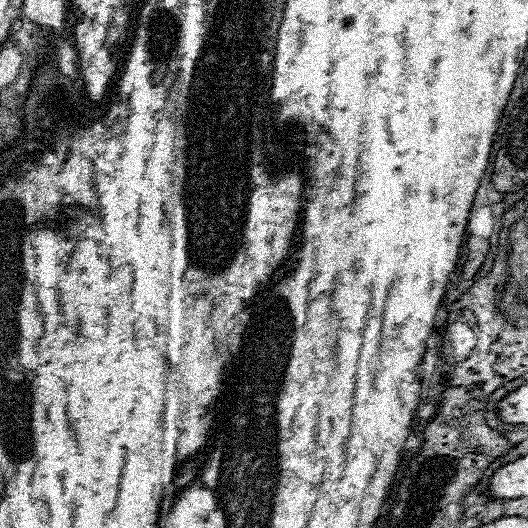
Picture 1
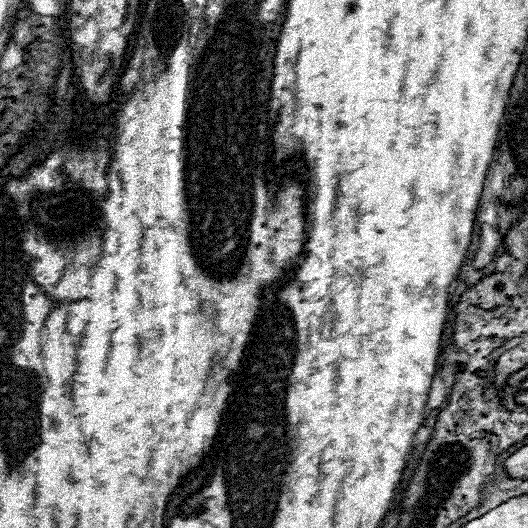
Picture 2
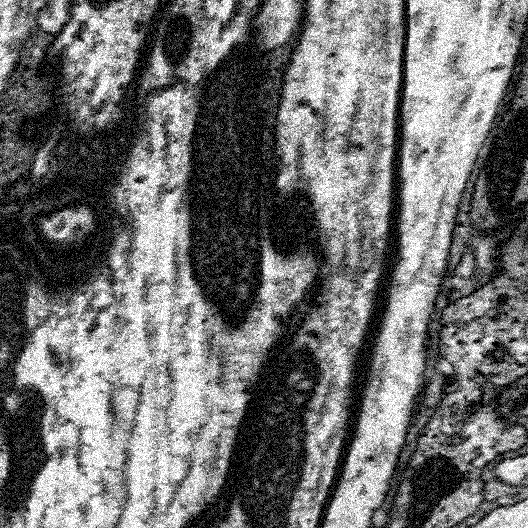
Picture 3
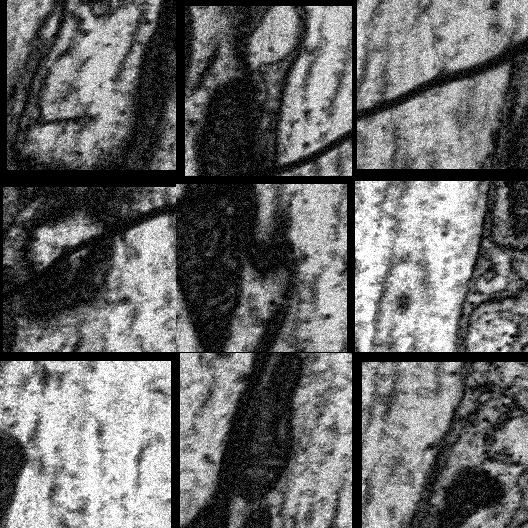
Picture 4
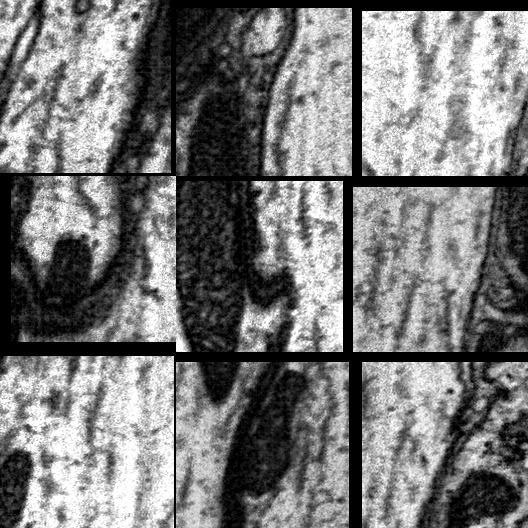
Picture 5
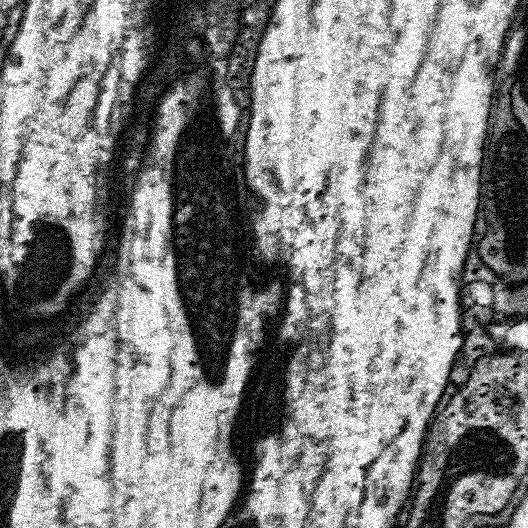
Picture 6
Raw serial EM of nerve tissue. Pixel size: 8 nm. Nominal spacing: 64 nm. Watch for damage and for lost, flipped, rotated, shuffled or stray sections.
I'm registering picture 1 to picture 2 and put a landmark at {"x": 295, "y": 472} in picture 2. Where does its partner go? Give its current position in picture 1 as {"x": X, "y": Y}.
{"x": 291, "y": 485}

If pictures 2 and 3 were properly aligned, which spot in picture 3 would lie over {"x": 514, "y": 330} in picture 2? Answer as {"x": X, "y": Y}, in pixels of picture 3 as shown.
{"x": 494, "y": 341}

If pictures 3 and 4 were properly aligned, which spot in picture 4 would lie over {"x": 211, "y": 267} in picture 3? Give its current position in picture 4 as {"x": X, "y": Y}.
{"x": 192, "y": 263}

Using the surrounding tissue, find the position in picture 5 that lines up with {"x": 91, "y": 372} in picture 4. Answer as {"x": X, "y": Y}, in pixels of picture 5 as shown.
{"x": 98, "y": 374}

